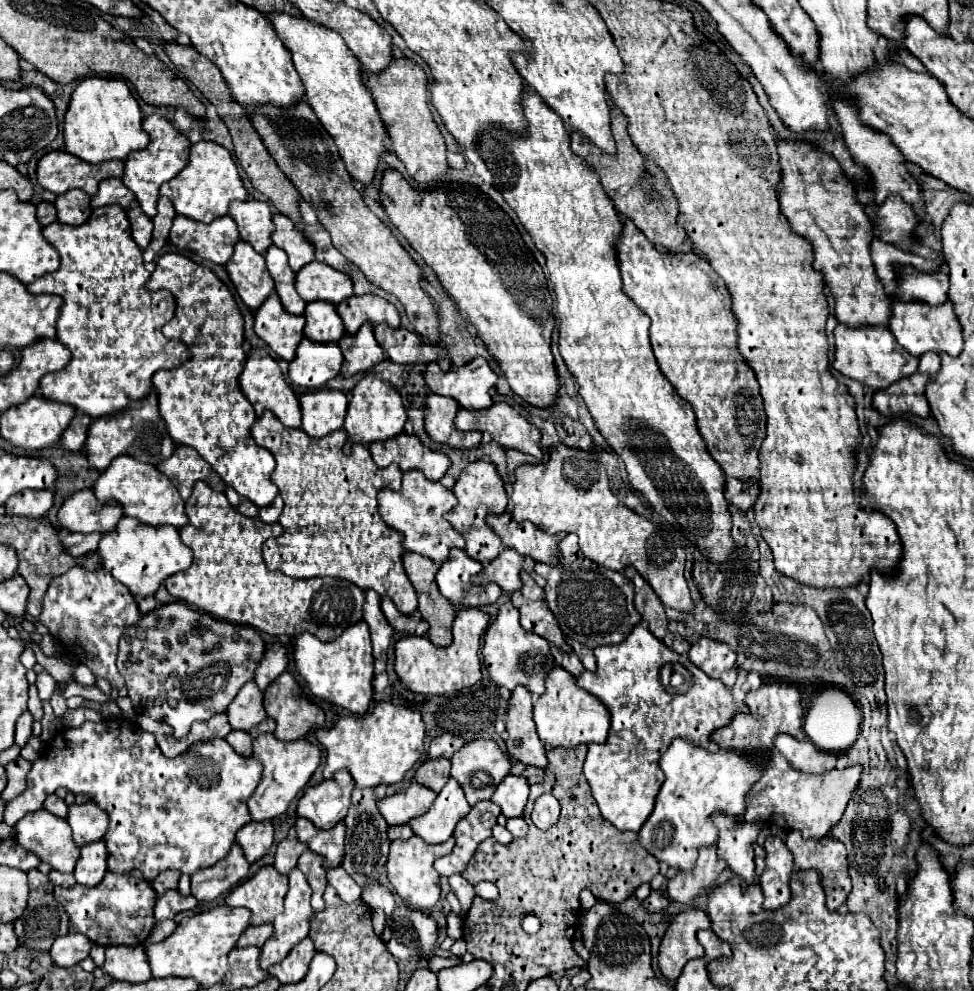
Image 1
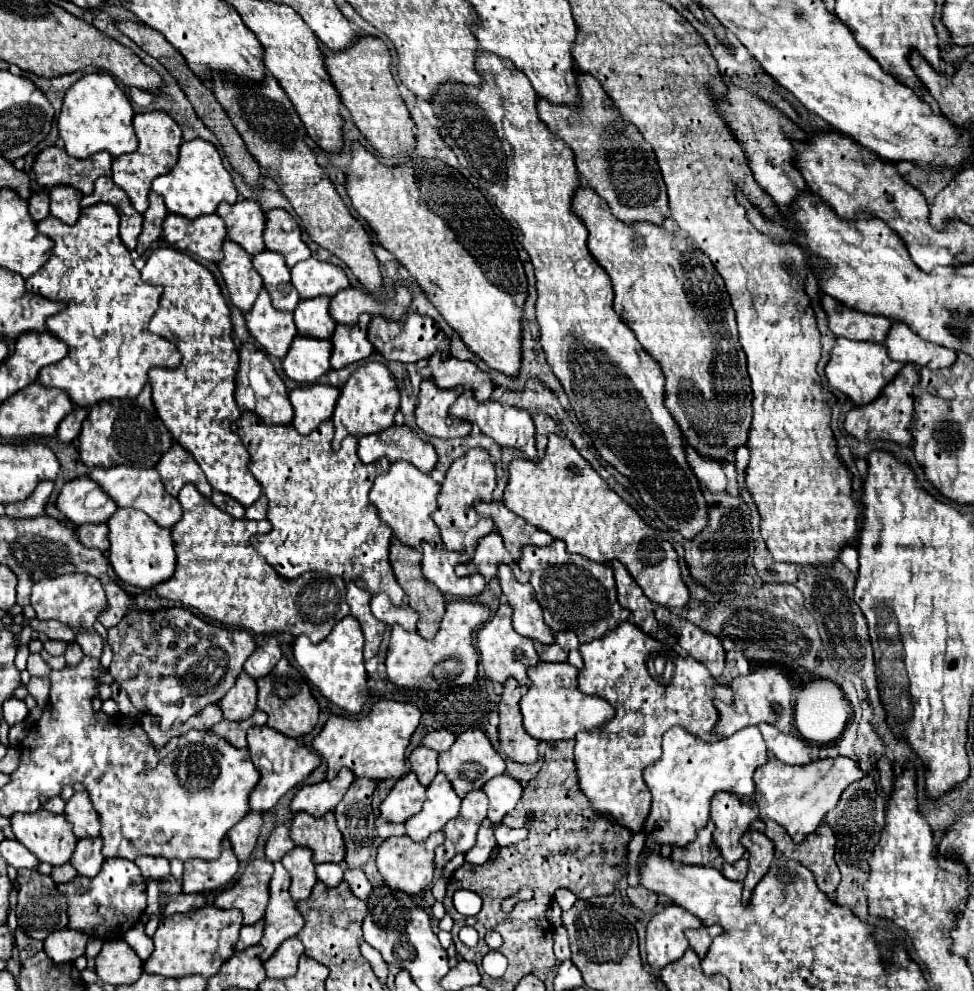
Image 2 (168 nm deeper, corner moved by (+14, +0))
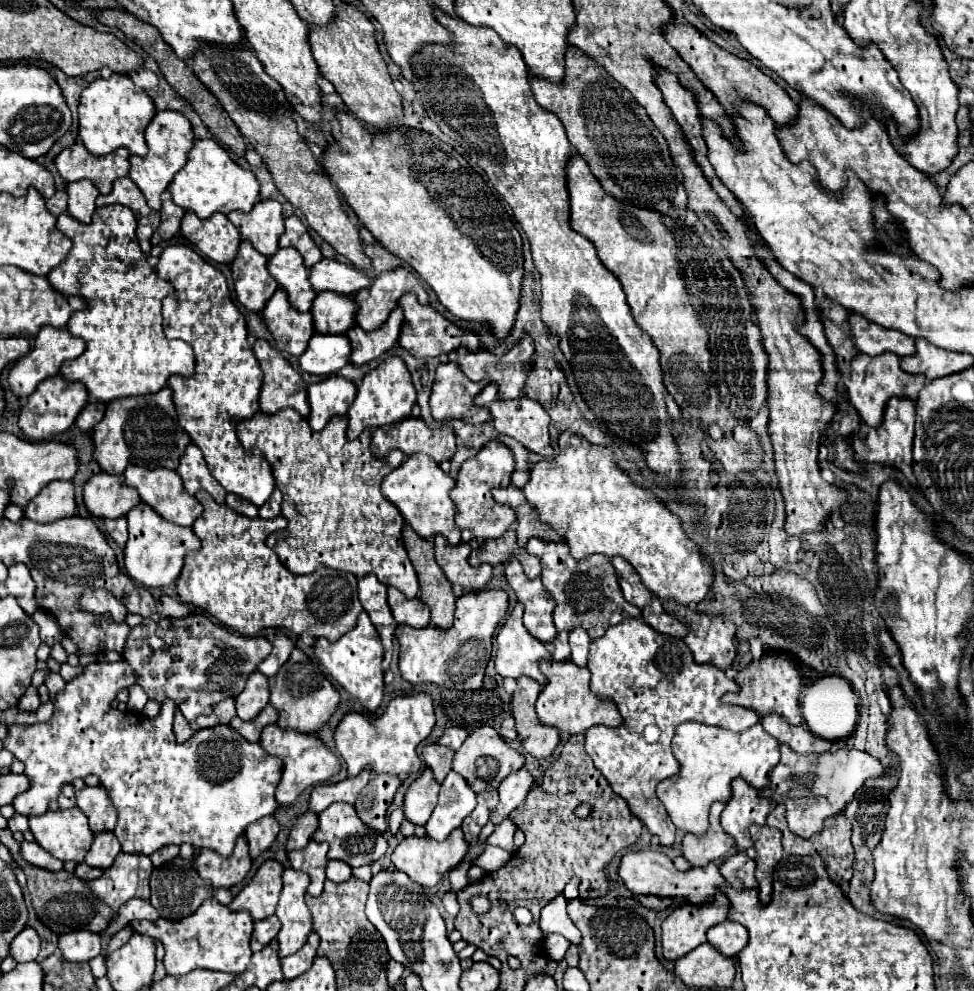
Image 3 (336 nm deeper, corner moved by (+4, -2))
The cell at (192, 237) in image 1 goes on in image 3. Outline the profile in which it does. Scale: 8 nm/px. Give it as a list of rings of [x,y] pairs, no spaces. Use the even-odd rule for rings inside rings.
[[[186,211],[180,231],[192,245],[196,245],[216,263],[232,263],[238,251],[240,233],[224,213],[214,213],[208,219],[198,219],[196,213]]]

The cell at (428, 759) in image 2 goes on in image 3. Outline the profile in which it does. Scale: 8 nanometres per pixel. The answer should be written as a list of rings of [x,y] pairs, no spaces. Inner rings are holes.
[[[426,745],[422,749],[422,757],[426,761],[426,765],[432,769],[434,777],[438,783],[444,781],[444,777],[448,775],[448,771],[452,769],[452,759],[454,759],[454,751],[448,749],[448,747],[442,747],[442,745]]]

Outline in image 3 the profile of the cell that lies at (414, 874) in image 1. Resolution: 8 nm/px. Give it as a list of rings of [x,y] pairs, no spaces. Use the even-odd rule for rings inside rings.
[[[456,829],[452,831],[452,835],[446,839],[446,841],[432,841],[428,837],[420,839],[420,837],[406,837],[392,853],[392,863],[398,871],[404,871],[414,883],[422,885],[422,887],[434,887],[438,885],[452,867],[456,867],[464,853],[468,851],[468,845],[464,841],[464,835],[462,835],[462,829]]]

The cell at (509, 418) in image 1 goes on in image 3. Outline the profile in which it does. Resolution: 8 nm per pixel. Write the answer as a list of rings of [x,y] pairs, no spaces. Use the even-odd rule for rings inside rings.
[[[488,383],[478,395],[476,395],[476,405],[478,407],[486,407],[492,413],[492,421],[494,421],[494,429],[498,433],[504,433],[512,439],[516,439],[518,443],[522,443],[528,451],[538,453],[546,459],[552,459],[554,449],[550,445],[550,437],[548,437],[548,425],[550,425],[550,417],[548,413],[540,407],[540,403],[528,399],[528,397],[516,397],[514,401],[504,401],[500,403],[496,399],[496,385]]]

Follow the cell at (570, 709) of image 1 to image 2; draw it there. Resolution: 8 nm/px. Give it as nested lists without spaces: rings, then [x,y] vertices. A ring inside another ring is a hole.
[[[540,661],[536,667],[528,669],[528,677],[532,685],[520,699],[520,709],[528,735],[536,737],[538,741],[574,739],[578,731],[594,729],[614,717],[614,707],[608,705],[604,699],[578,691],[578,669],[574,669],[570,663]]]

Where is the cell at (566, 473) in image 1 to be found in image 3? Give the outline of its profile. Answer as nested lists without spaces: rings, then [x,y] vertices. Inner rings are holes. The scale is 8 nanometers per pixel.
[[[564,431],[558,439],[558,455],[534,463],[530,479],[524,487],[524,495],[540,515],[540,521],[548,523],[558,535],[566,539],[574,559],[584,559],[594,553],[602,553],[608,559],[620,555],[632,563],[644,585],[660,599],[670,599],[688,607],[700,603],[706,597],[712,585],[710,561],[706,561],[698,547],[682,533],[680,519],[672,515],[654,495],[636,487],[632,479],[616,467],[606,447],[592,445],[584,437]]]

